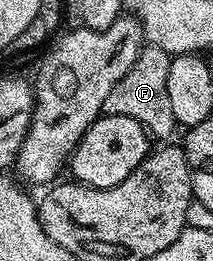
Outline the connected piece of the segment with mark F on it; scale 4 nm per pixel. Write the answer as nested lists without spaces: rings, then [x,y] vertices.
[[[148,44],[143,48],[139,52],[137,63],[133,63],[133,67],[127,72],[125,79],[121,79],[117,83],[117,87],[113,87],[113,91],[109,91],[109,99],[105,99],[103,104],[103,113],[129,115],[129,119],[137,119],[137,123],[145,126],[152,138],[174,138],[171,136],[177,132],[177,126],[173,115],[173,106],[169,104],[169,63],[171,58],[170,54],[155,45]]]

